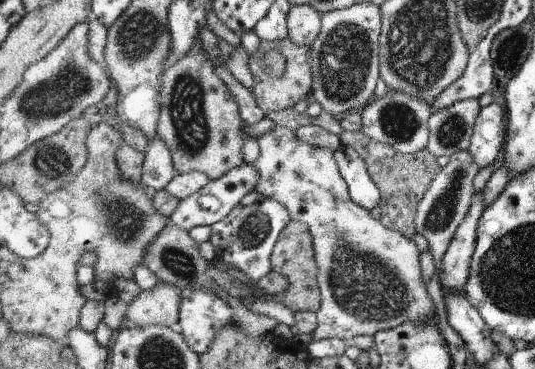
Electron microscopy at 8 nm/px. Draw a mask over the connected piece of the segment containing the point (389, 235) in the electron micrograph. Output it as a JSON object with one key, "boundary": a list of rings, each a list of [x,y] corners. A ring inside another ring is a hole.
{"boundary":[[[278,125],[257,141],[260,156],[253,166],[259,178],[253,191],[283,203],[291,220],[297,219],[311,230],[318,267],[317,280],[320,295],[323,296],[323,304],[316,316],[318,326],[313,332],[314,341],[337,338],[349,344],[357,335],[374,336],[403,322],[429,323],[434,318],[438,319],[436,307],[426,290],[420,253],[415,242],[400,232],[385,228],[380,220],[371,216],[369,210],[353,202],[333,150],[310,146],[302,142],[294,130]]]}

